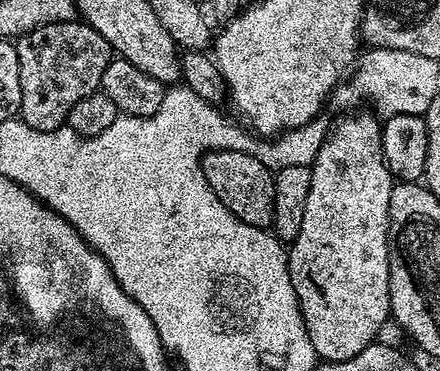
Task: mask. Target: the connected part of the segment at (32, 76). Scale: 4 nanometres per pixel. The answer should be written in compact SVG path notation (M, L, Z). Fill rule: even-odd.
M81 19L57 21L36 27L16 41L20 63L20 120L36 131L52 131L66 125L66 117L88 95L99 92L104 71L112 60L104 35Z

